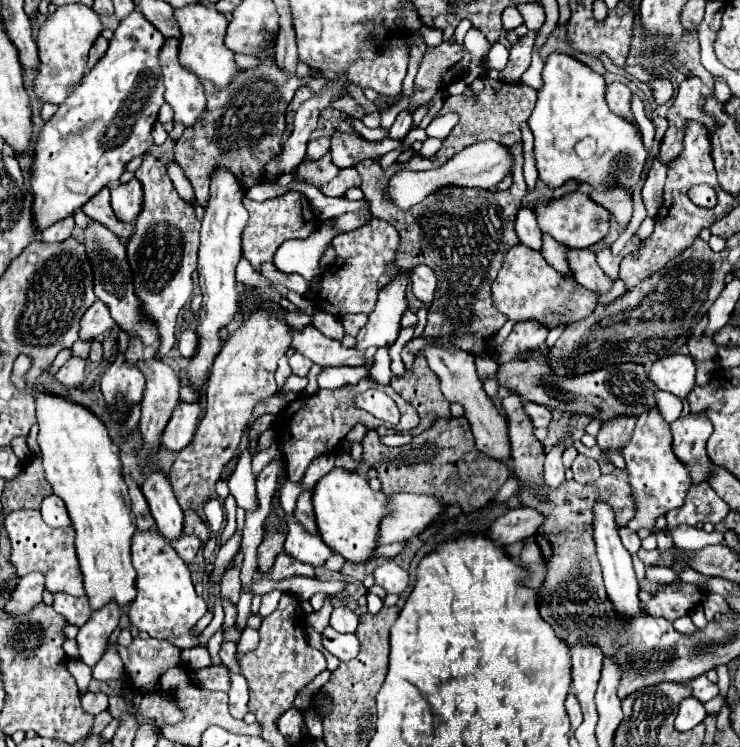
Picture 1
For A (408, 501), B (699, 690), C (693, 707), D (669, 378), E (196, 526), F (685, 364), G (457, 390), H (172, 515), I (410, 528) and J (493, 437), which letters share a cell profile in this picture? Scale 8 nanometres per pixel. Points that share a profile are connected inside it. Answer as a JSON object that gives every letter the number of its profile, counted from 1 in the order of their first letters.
{"A":1,"B":2,"C":3,"D":4,"E":5,"F":4,"G":6,"H":7,"I":1,"J":6}

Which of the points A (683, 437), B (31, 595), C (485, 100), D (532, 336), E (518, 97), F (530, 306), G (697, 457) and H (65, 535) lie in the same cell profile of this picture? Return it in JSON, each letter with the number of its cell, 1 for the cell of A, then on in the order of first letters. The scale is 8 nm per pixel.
{"A":1,"B":2,"C":3,"D":4,"E":3,"F":5,"G":1,"H":6}

